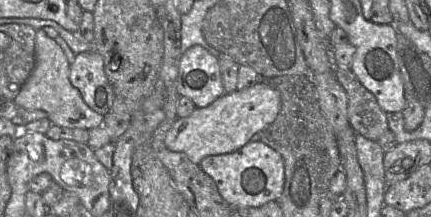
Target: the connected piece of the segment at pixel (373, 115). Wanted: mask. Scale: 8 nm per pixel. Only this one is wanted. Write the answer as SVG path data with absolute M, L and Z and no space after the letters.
M335 67L334 75L347 94L350 126L356 134L379 140L388 130L388 123L386 112L380 108L375 96L360 83L351 69Z

